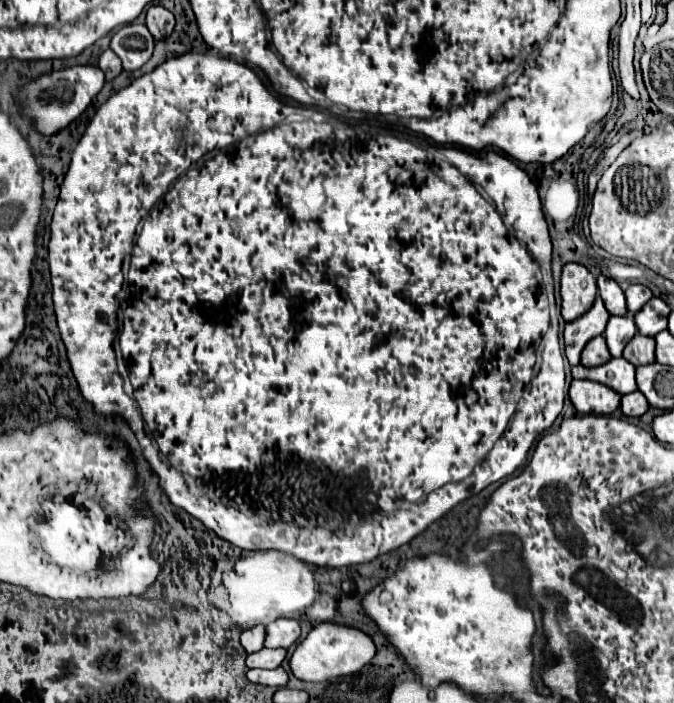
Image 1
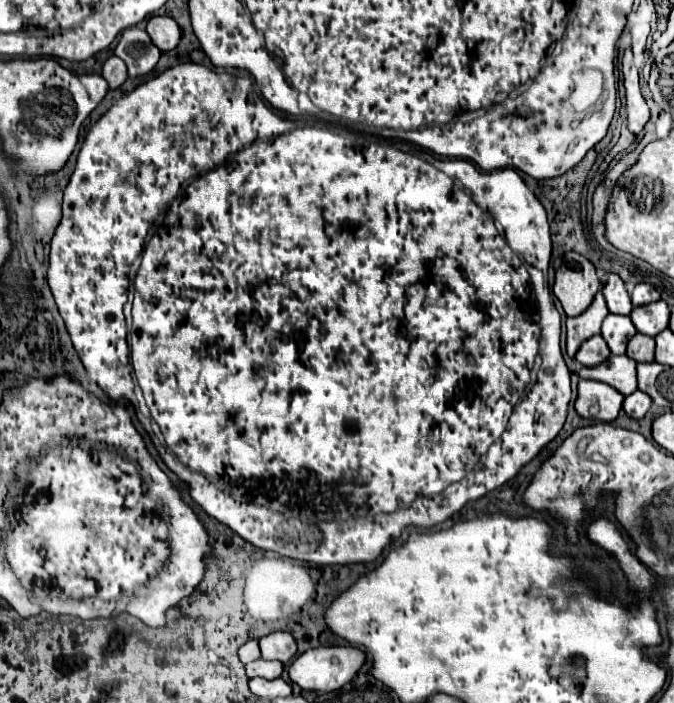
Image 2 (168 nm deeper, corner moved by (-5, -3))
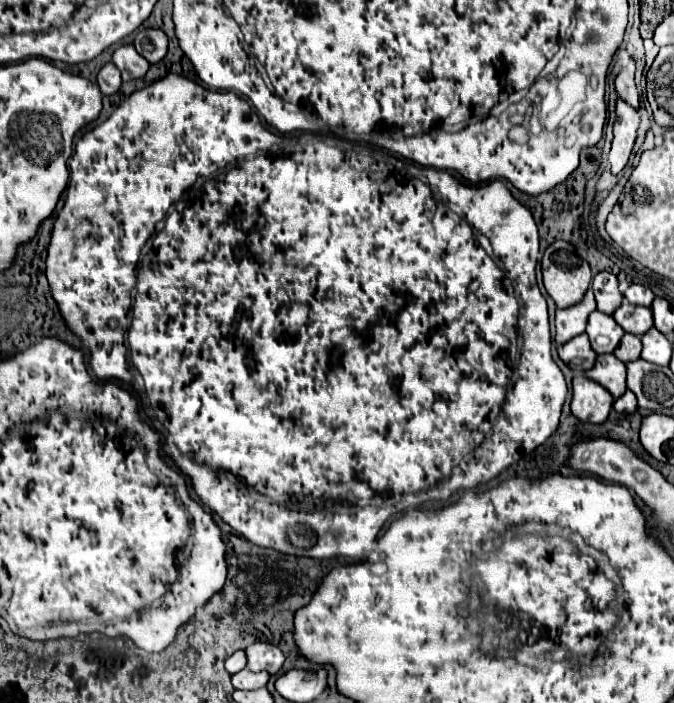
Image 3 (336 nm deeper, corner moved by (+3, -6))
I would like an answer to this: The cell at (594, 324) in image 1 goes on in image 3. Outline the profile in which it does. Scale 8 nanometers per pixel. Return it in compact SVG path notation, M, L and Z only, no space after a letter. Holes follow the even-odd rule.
M591 290L585 294L585 298L579 304L565 308L565 310L557 310L557 316L555 316L555 330L557 330L555 342L557 342L557 346L563 346L573 336L583 334L587 328L589 314L593 310L595 310L595 298L593 298Z

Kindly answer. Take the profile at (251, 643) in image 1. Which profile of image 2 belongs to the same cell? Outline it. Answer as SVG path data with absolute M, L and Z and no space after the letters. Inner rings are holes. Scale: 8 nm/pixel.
M257 639L247 641L245 645L239 647L237 653L239 653L239 661L241 661L243 665L247 665L247 663L259 659L259 657L261 657L261 653L259 653L259 641L257 641Z

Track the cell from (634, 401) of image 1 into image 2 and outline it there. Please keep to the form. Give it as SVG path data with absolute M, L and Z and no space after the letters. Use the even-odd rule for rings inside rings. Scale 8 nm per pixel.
M635 391L635 393L627 395L625 401L623 401L625 413L629 417L635 417L635 419L643 419L645 413L649 411L649 407L651 407L651 397L643 391Z

